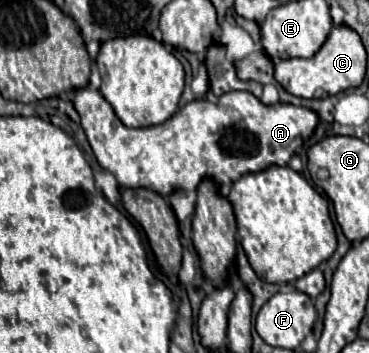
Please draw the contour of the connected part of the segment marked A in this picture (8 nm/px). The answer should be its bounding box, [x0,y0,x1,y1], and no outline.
[74,88,320,196]

